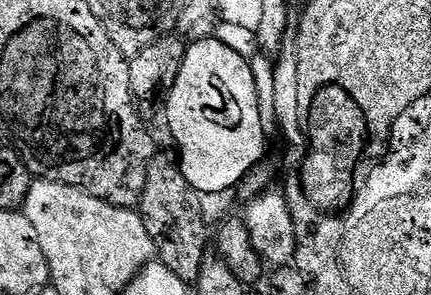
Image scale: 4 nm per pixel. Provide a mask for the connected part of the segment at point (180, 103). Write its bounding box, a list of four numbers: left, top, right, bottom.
[164,38,268,194]

